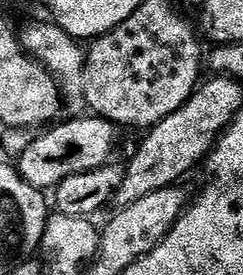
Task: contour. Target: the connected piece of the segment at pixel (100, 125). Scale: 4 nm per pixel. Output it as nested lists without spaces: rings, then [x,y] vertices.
[[[76,115],[73,116],[76,117],[73,121],[61,120],[45,128],[41,132],[44,133],[41,137],[33,136],[27,147],[18,154],[20,174],[22,179],[26,179],[26,183],[30,183],[30,187],[41,191],[52,191],[58,183],[62,183],[62,179],[70,179],[70,175],[82,175],[86,171],[94,171],[113,160],[112,152],[116,149],[117,126],[95,115],[80,116],[84,115]]]

